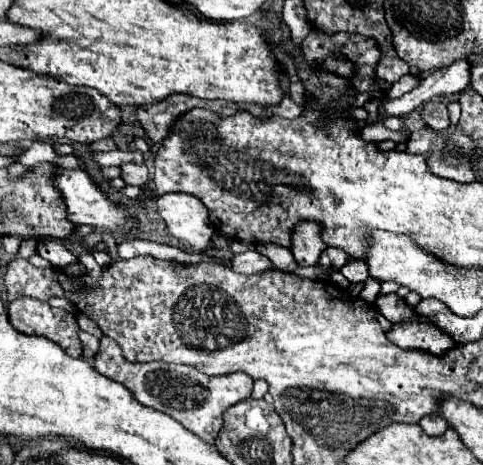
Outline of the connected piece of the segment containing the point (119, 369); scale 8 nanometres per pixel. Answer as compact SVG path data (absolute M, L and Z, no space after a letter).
M111 337L99 339L99 349L95 355L95 371L123 383L131 395L145 407L171 415L179 421L187 431L195 433L205 443L213 443L217 439L219 427L223 425L223 411L247 397L251 397L253 379L245 373L229 373L221 377L209 377L197 371L191 365L175 365L175 363L131 363L123 359L121 347Z

